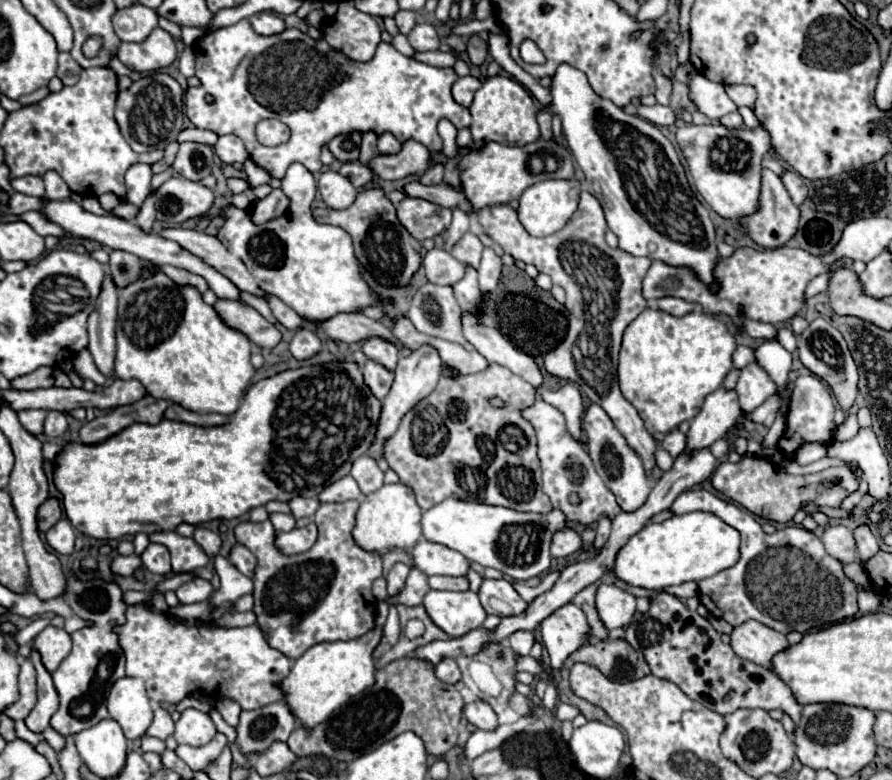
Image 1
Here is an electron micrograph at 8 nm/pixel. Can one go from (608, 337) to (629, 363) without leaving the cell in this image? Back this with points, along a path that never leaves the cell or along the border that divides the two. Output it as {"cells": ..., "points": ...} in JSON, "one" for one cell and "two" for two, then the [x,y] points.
{"cells":"two","points":[[649,306],[624,331],[619,352],[617,376],[619,377],[618,383],[622,395],[634,405],[646,429],[656,437]]}

